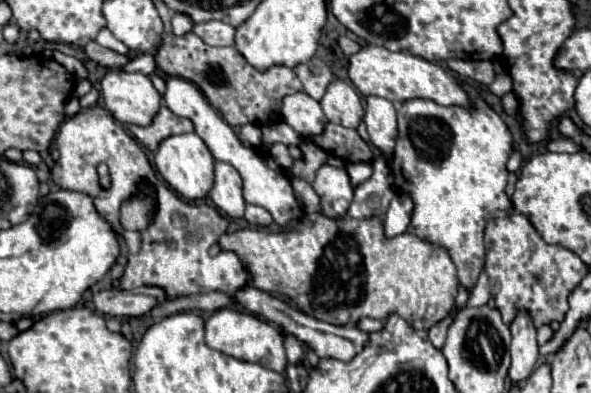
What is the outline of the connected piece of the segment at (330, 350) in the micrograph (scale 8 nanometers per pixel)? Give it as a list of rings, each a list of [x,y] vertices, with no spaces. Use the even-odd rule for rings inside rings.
[[[245,286],[245,288],[237,290],[237,292],[235,292],[235,302],[237,302],[239,306],[247,308],[249,312],[259,314],[259,316],[263,316],[265,320],[269,320],[269,322],[277,324],[279,328],[287,330],[287,332],[293,334],[297,340],[309,344],[309,346],[317,352],[319,358],[329,358],[329,356],[333,356],[333,358],[337,358],[337,360],[351,360],[357,352],[361,352],[361,348],[365,348],[365,344],[367,344],[367,340],[369,340],[369,336],[367,336],[363,330],[359,330],[357,326],[333,326],[333,324],[329,324],[329,322],[321,322],[321,320],[311,318],[311,316],[299,312],[297,308],[293,308],[293,306],[289,306],[289,304],[285,304],[285,302],[273,298],[271,294],[253,288],[253,286]]]

